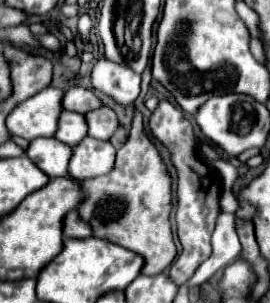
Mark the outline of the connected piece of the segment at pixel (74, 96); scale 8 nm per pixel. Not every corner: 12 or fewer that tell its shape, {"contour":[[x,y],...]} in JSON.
{"contour":[[72,87],[64,93],[68,111],[86,115],[104,103],[94,91]]}

